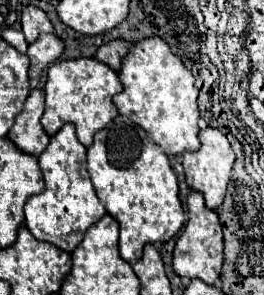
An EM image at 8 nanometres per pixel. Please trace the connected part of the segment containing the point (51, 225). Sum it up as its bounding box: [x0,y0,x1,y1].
[25,124,107,252]

